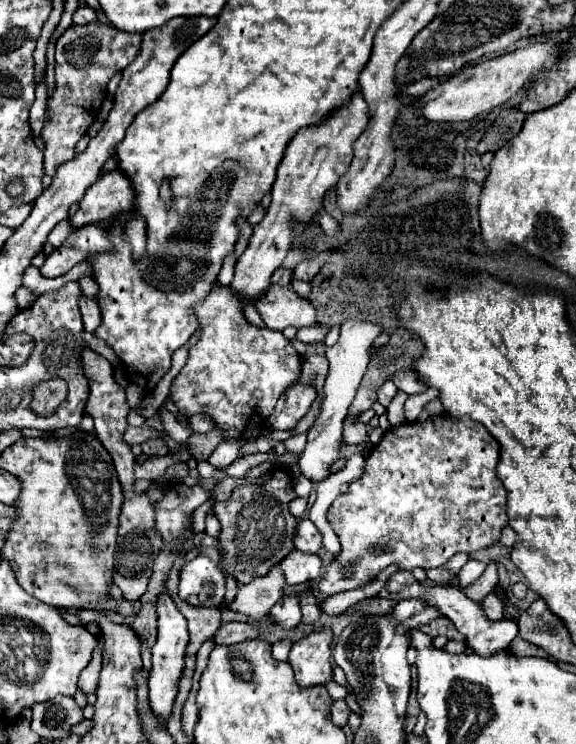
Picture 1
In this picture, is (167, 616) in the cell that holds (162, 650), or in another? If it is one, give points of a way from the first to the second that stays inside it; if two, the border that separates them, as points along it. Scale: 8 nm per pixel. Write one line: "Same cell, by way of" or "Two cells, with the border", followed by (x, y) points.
Same cell, by way of (167, 633)

